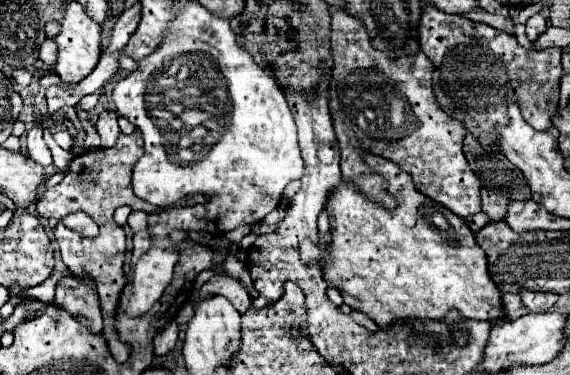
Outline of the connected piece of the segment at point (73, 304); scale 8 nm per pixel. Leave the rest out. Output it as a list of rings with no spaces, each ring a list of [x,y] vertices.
[[[73,275],[65,277],[55,291],[55,305],[67,309],[79,323],[89,327],[91,333],[103,333],[101,309],[97,303],[97,293],[91,281],[81,281]]]

